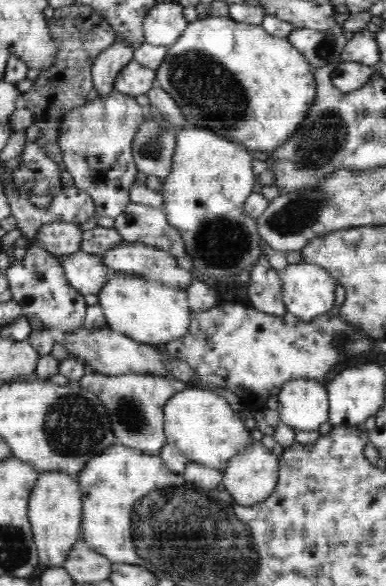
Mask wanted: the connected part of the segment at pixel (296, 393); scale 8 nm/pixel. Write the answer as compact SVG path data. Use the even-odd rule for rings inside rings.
M293 379L279 391L278 411L291 429L317 431L329 418L327 388L312 379Z

